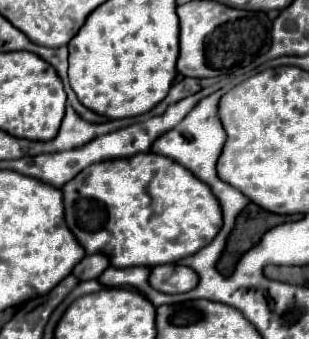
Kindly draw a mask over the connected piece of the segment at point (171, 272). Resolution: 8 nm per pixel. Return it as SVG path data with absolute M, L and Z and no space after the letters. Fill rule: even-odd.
M162 264L162 266L152 268L148 282L158 292L182 294L182 292L190 292L192 288L196 288L198 274L188 266Z

